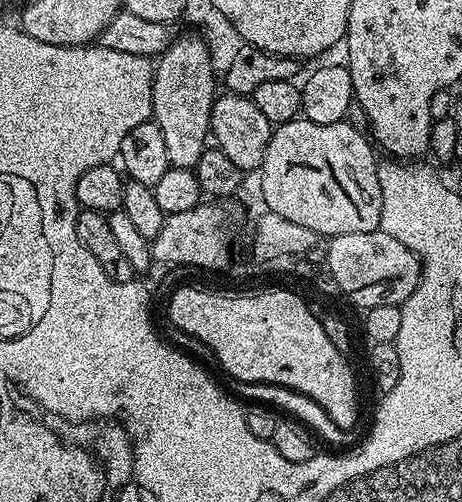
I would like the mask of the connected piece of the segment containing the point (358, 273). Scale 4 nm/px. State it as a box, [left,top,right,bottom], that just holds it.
[326,229,421,309]

